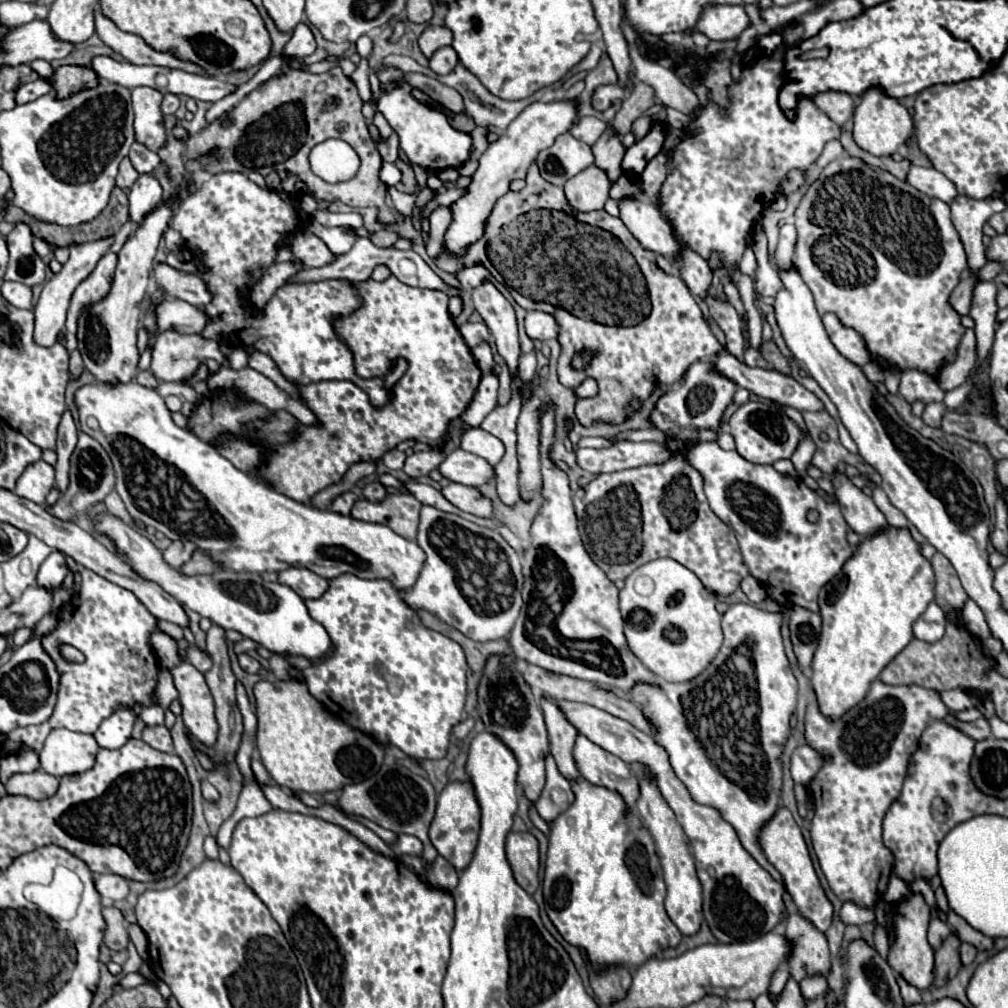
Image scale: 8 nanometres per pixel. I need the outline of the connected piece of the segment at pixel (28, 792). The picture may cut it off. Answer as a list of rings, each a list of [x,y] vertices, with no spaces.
[[[35,770],[29,774],[13,774],[5,784],[5,790],[9,794],[21,794],[35,800],[53,796],[57,788],[59,788],[59,780],[43,770]]]

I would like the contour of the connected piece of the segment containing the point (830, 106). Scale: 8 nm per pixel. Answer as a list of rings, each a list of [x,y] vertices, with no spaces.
[[[819,92],[813,96],[813,102],[839,126],[843,126],[853,116],[853,100],[845,92]]]

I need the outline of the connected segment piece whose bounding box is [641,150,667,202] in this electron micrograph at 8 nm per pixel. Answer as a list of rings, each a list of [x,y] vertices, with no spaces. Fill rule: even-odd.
[[[661,150],[649,164],[647,168],[643,170],[643,192],[651,196],[653,202],[657,202],[657,194],[659,194],[659,188],[663,184],[667,176],[667,154]]]

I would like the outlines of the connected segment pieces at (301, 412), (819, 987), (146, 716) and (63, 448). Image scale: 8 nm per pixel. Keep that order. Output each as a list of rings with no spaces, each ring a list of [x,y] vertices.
[[[219,366],[207,380],[209,390],[239,390],[247,398],[263,404],[269,410],[289,410],[303,426],[317,426],[319,420],[317,416],[301,406],[297,400],[293,400],[289,394],[281,392],[269,378],[259,374],[253,368],[243,368],[243,370],[231,370],[225,366]]]
[[[809,976],[807,980],[801,982],[801,992],[805,998],[817,998],[827,988],[829,986],[827,986],[827,980],[823,976]]]
[[[157,704],[147,706],[147,708],[145,708],[145,710],[143,710],[139,716],[143,718],[143,722],[145,722],[147,726],[163,724],[163,708],[161,708],[161,706],[157,706]]]
[[[65,410],[63,418],[61,418],[61,424],[59,424],[59,436],[57,436],[57,464],[55,464],[55,470],[57,470],[57,488],[59,492],[63,494],[69,486],[69,458],[75,450],[75,444],[77,444],[77,426],[73,422],[73,416],[71,416],[71,410]]]

